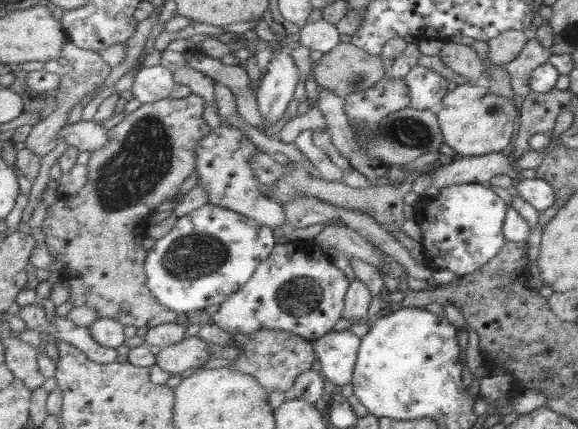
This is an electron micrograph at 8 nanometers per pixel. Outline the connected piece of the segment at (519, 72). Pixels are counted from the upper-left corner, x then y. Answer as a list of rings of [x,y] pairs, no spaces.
[[[534,37],[523,48],[523,51],[517,56],[516,60],[503,64],[512,76],[511,84],[514,91],[526,98],[532,94],[533,88],[531,80],[533,79],[535,70],[549,62],[552,58],[552,50],[542,44],[541,40]]]

